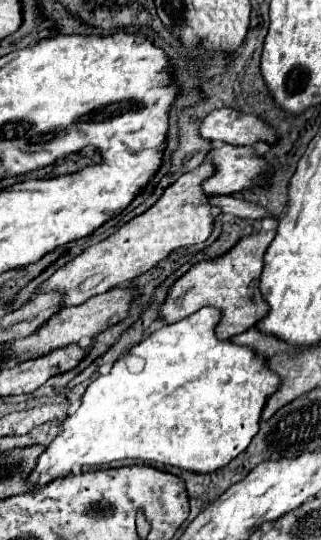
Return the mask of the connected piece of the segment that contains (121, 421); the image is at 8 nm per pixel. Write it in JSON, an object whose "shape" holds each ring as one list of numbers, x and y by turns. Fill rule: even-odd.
{"shape":[[201,308,193,316,165,324,131,350,141,360,141,368,129,368,125,360,117,360,109,374,93,380,81,398,79,410,61,422,61,434,37,458,33,472,27,476,29,492,85,466,101,466,117,460,157,462,201,474,215,472,241,454,257,434,261,410,267,396,277,390,279,378,249,348,217,340,213,332,217,322,217,308]]}

